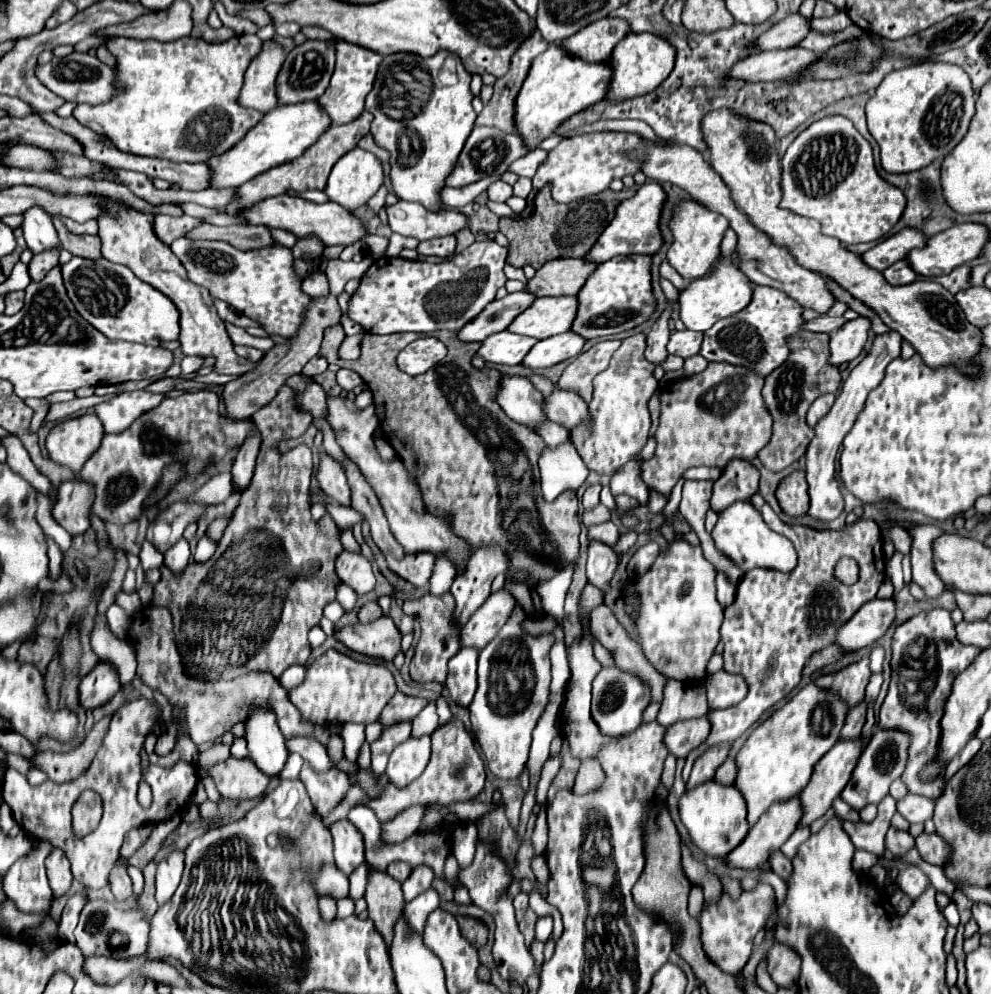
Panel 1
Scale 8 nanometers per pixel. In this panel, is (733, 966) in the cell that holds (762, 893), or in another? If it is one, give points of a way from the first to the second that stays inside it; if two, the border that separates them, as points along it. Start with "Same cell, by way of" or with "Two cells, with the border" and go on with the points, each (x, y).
Same cell, by way of (731, 923)

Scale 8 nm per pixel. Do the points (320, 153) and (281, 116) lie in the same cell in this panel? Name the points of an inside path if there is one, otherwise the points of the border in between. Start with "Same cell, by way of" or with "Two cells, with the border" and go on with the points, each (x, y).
Two cells, with the border (262, 173), (285, 162), (295, 161), (295, 158), (299, 158), (311, 146), (314, 146), (315, 142), (318, 142), (319, 138), (332, 125)

